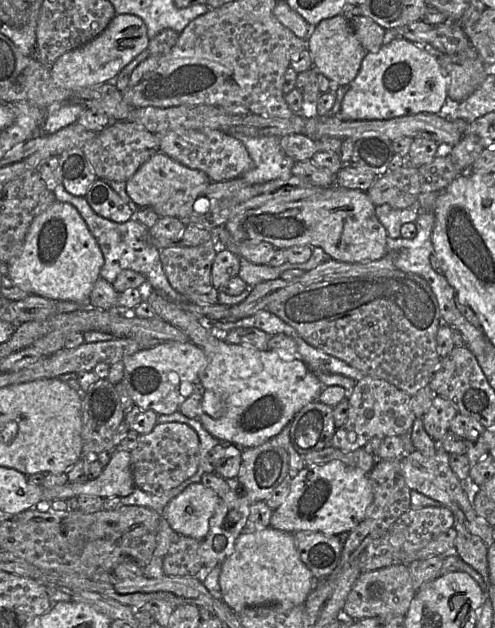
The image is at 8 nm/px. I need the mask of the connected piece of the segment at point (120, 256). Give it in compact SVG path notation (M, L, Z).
M59 184L53 192L57 201L70 203L79 211L90 232L97 240L104 256L100 278L113 283L122 270L130 269L143 274L151 288L166 299L173 302L187 301L187 298L177 292L169 283L162 266L160 251L149 241L149 229L144 224L134 218L124 223L116 223L103 218L93 211L85 197L70 194L62 184Z

